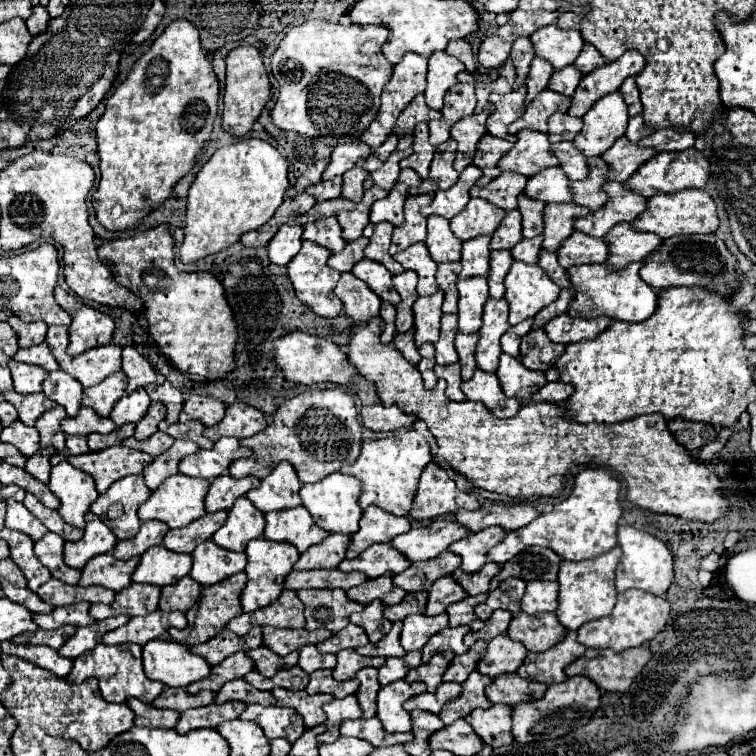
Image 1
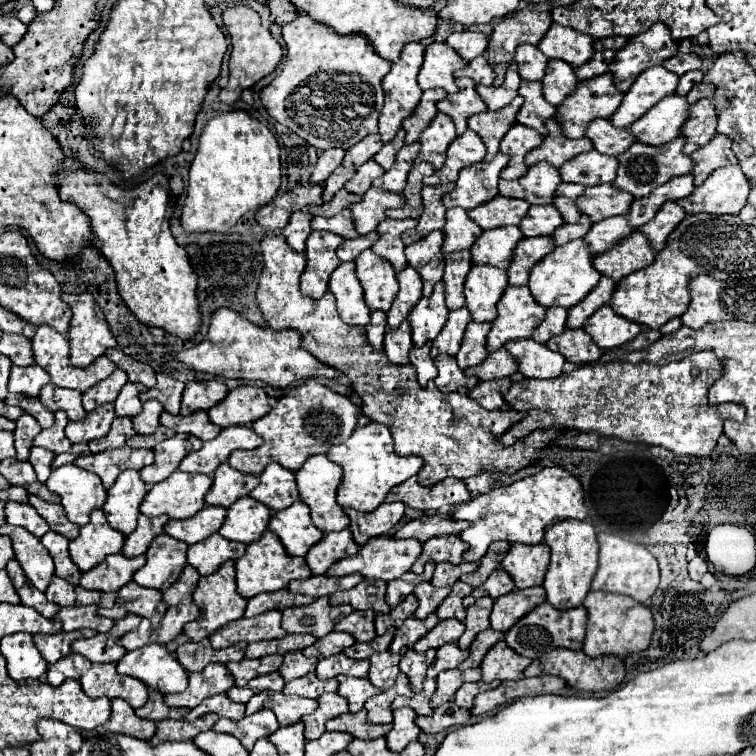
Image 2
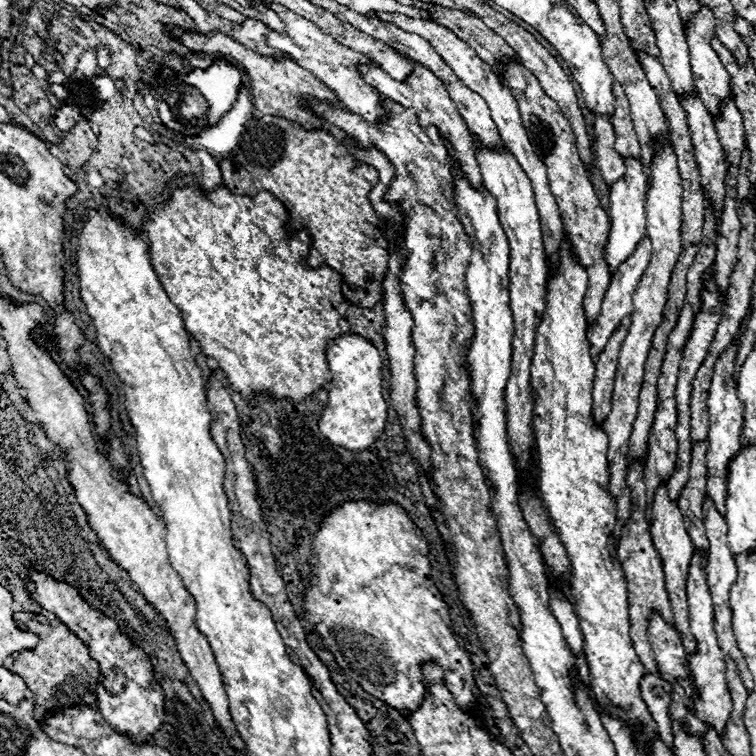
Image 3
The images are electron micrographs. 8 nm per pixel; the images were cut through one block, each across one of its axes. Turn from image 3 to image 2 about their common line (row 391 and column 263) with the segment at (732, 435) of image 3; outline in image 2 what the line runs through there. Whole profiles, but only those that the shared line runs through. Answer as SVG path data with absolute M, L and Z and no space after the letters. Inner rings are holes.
M260 710L260 712L252 714L252 716L242 718L240 722L232 722L228 718L220 718L214 724L212 730L224 732L224 734L232 734L232 736L236 736L242 742L242 746L246 750L252 750L252 746L254 746L254 742L258 738L270 736L278 728L280 728L280 724L278 724L274 712L272 710Z

